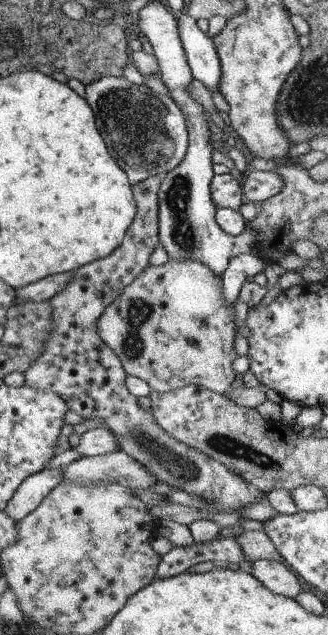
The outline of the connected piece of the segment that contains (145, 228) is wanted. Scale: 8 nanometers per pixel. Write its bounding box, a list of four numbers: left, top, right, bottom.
[24,175,265,513]

